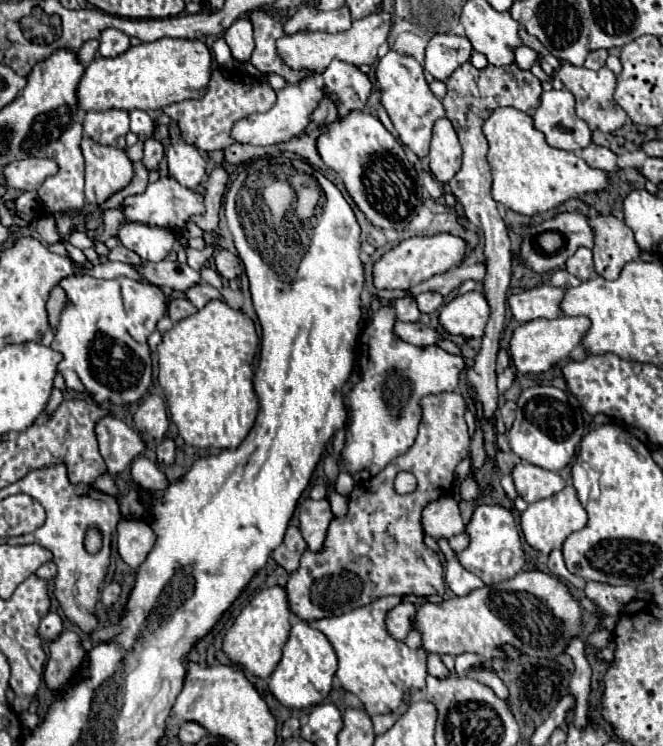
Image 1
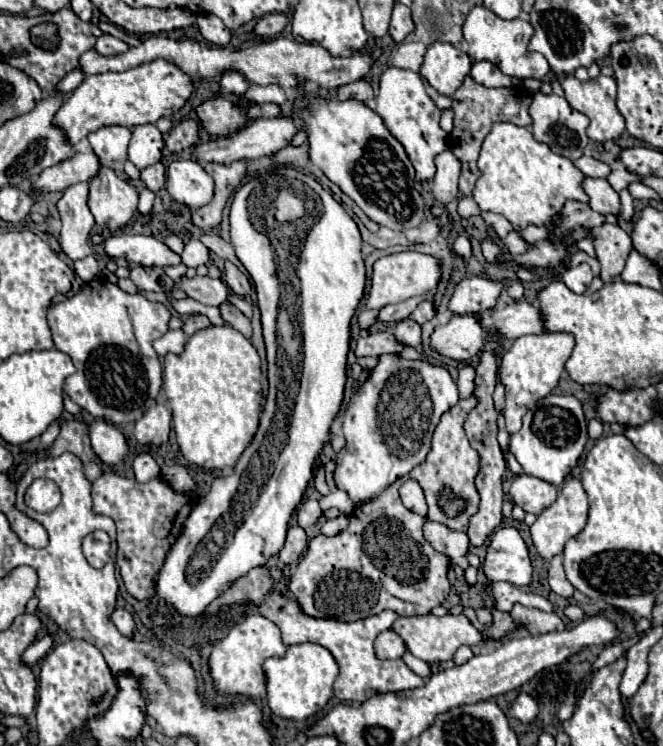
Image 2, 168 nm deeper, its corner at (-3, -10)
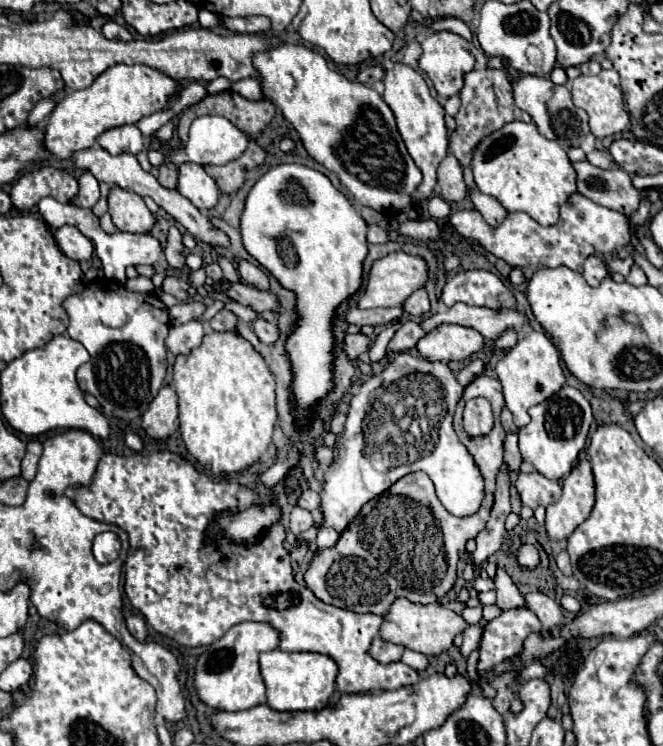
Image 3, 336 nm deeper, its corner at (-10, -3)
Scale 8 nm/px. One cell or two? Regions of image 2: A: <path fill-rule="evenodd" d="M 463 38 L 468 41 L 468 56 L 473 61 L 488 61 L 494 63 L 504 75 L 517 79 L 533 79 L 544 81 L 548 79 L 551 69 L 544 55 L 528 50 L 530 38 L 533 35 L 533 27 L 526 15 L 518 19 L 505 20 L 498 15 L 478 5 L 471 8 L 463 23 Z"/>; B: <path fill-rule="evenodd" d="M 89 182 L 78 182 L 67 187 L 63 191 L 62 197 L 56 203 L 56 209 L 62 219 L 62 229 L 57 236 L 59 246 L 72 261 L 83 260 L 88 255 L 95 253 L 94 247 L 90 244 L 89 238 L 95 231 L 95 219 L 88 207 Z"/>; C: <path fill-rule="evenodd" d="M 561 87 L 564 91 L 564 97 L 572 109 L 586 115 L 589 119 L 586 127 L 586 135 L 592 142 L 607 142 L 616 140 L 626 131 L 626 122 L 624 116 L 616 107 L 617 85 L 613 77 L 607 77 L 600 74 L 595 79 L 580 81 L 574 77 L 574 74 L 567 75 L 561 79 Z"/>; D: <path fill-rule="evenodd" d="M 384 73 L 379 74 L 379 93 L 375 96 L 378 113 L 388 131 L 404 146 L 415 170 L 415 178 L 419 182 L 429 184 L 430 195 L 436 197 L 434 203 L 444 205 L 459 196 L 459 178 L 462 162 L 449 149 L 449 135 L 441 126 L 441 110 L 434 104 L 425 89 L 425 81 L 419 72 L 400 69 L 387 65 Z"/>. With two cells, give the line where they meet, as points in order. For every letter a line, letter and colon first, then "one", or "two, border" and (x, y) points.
A: one
B: one
C: one
D: two, border (448, 148), (442, 150), (433, 159), (435, 172), (427, 182)

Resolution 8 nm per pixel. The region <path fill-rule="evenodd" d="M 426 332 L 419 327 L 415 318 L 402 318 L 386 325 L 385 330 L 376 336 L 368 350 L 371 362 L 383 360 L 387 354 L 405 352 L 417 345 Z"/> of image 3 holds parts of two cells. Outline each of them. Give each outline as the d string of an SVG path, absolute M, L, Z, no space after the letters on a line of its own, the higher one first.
M405 318L402 328L395 332L391 340L388 340L386 352L393 354L405 352L417 345L417 341L424 336L426 332L419 327L418 320L415 318Z
M402 318L389 323L389 325L386 325L385 330L381 331L381 333L374 338L375 341L372 342L372 345L370 345L370 349L368 350L371 362L379 362L379 360L385 358L387 355L386 348L388 340L391 340L392 336L395 335L395 332L398 332L398 330L402 328L404 321L405 318Z

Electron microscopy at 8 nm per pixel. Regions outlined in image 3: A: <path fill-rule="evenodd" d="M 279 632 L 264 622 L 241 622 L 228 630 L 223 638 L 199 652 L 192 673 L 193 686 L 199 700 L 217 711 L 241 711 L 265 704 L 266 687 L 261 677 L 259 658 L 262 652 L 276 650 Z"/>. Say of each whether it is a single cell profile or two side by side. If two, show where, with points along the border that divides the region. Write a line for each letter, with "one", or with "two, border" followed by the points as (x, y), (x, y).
A: one

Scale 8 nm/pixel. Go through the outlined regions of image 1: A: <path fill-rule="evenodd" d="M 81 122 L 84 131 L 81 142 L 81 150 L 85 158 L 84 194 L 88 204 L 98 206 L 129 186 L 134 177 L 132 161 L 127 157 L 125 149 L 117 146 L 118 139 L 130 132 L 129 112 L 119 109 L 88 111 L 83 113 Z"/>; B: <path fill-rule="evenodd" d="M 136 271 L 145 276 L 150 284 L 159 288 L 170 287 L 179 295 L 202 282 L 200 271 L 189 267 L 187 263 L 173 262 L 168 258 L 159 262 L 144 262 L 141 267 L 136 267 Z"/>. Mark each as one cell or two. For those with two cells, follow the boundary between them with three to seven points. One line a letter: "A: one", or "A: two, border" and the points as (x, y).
A: two, border (84, 136), (86, 135), (101, 144), (116, 145)
B: one

